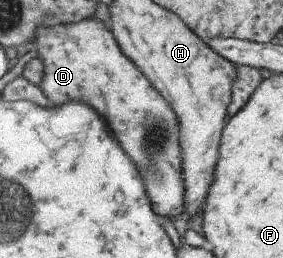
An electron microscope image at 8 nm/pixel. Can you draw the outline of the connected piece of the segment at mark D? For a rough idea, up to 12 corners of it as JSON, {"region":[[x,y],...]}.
{"region":[[96,18],[38,27],[50,106],[106,121],[160,220],[182,214],[179,122]]}

